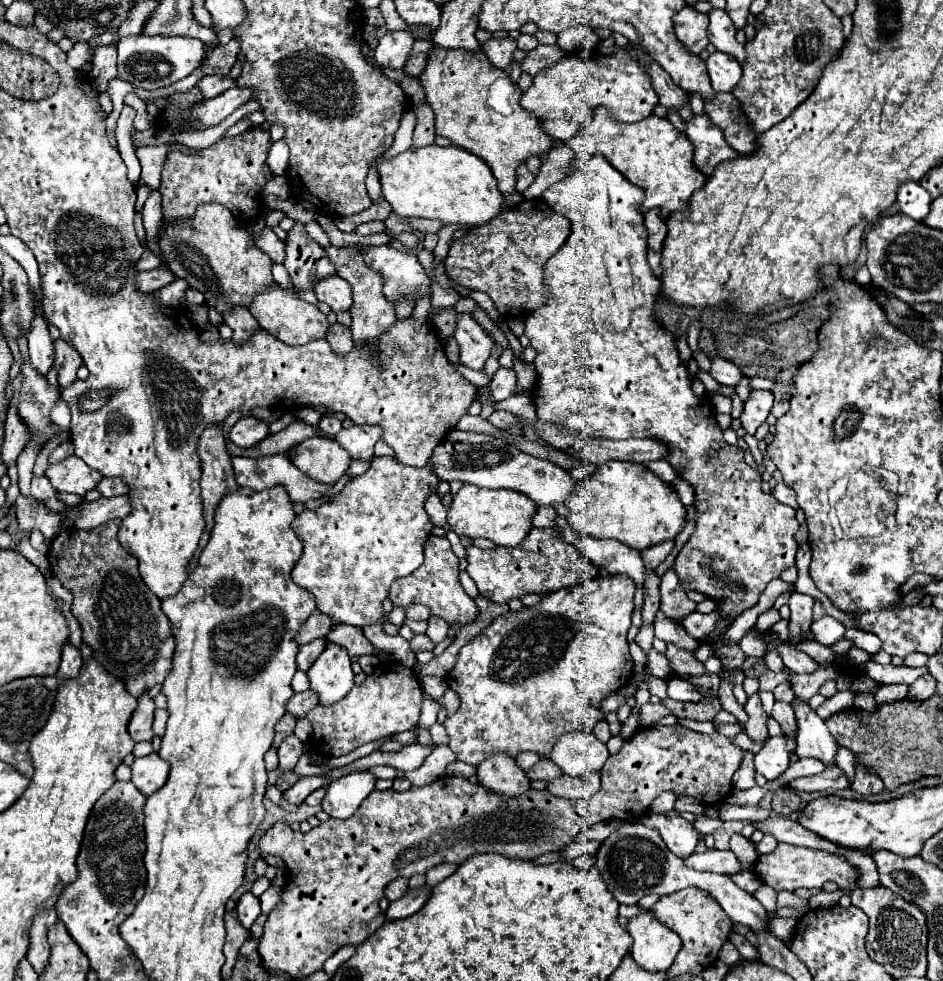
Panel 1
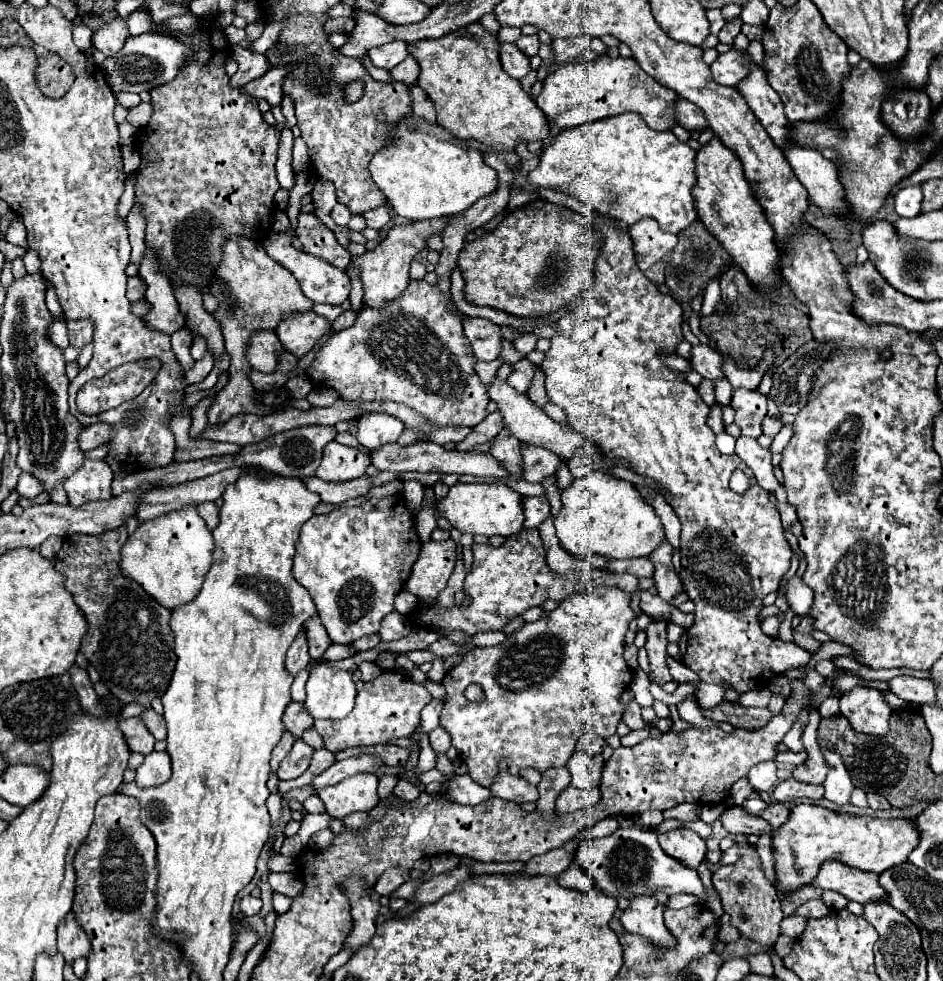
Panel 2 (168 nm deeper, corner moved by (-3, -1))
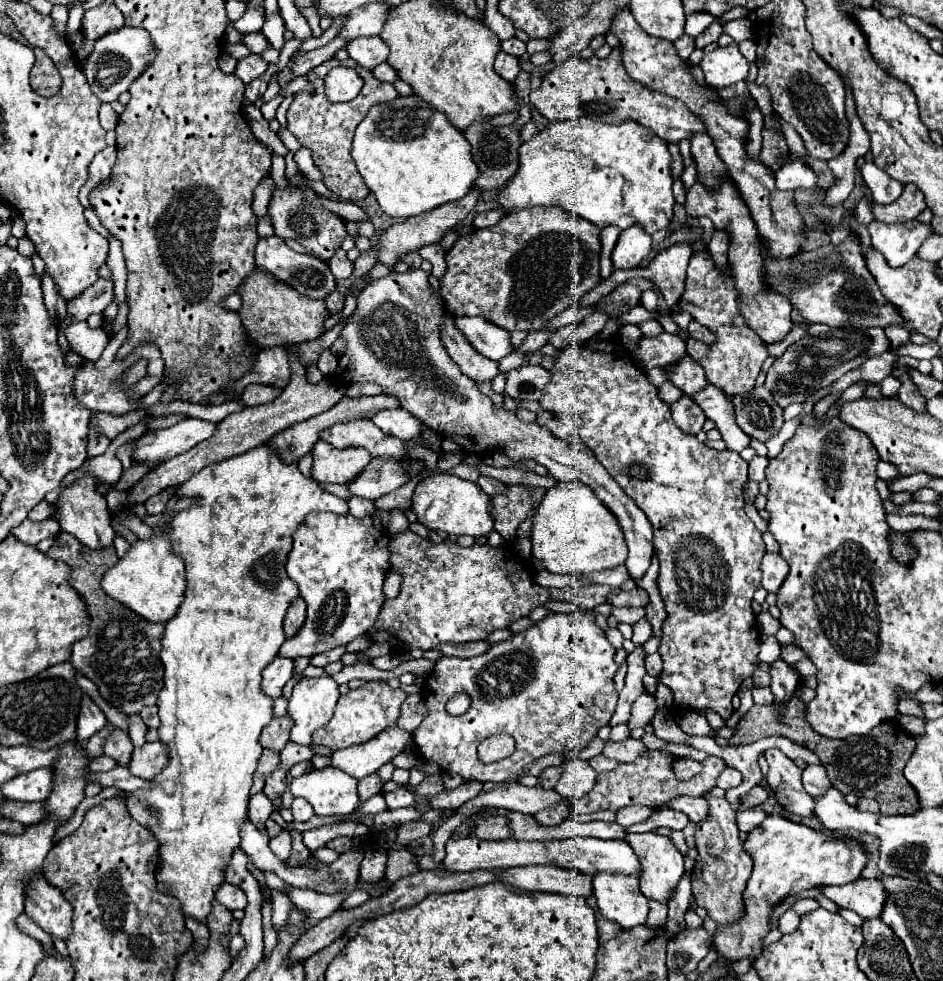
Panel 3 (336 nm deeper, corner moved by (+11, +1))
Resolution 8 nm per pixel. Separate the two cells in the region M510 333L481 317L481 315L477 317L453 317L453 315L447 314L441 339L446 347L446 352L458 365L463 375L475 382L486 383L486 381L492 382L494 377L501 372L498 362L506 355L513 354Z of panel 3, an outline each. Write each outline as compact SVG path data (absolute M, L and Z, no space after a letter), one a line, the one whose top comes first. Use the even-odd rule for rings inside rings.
M447 314L445 324L442 328L441 339L446 347L446 352L452 361L458 365L460 372L473 381L492 382L494 377L501 371L498 362L491 361L479 355L467 342L459 331L455 330L453 315Z
M481 315L477 317L453 317L455 330L466 338L479 355L500 362L506 355L513 354L511 332L498 327Z

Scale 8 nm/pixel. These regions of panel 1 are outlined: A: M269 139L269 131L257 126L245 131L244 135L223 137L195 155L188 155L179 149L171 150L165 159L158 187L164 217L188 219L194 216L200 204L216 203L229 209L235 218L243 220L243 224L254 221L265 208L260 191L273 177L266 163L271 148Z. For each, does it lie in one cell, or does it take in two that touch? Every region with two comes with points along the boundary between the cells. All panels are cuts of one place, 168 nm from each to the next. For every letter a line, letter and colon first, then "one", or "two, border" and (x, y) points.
A: one

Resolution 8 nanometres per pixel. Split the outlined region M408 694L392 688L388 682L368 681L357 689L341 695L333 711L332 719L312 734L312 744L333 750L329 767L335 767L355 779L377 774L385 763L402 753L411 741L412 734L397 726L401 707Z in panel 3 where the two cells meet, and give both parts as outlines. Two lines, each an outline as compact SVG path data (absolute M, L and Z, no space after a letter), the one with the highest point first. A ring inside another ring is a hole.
M368 681L357 689L341 695L333 711L332 719L324 727L312 734L312 744L326 746L336 751L345 747L358 746L370 742L392 727L397 726L401 707L407 701L408 694L402 689L392 688L388 682Z
M398 726L392 727L370 742L333 751L329 767L344 771L355 779L364 779L377 774L385 763L402 753L411 738L411 733Z

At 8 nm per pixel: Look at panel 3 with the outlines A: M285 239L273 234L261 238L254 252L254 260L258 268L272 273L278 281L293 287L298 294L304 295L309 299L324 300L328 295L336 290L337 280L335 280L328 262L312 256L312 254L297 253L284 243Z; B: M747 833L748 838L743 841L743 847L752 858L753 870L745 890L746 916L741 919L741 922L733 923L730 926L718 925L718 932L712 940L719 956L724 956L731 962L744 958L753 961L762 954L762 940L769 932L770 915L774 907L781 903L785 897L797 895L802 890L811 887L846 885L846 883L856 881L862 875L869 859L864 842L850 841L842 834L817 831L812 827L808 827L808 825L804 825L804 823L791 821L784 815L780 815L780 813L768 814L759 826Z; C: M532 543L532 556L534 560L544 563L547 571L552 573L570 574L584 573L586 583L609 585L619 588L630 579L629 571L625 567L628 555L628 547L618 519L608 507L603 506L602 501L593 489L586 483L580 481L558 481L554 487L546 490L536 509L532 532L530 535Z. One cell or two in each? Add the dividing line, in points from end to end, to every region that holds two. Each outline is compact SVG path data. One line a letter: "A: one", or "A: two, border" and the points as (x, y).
A: one
B: one
C: two, border (624, 564), (601, 568), (589, 573), (585, 577)

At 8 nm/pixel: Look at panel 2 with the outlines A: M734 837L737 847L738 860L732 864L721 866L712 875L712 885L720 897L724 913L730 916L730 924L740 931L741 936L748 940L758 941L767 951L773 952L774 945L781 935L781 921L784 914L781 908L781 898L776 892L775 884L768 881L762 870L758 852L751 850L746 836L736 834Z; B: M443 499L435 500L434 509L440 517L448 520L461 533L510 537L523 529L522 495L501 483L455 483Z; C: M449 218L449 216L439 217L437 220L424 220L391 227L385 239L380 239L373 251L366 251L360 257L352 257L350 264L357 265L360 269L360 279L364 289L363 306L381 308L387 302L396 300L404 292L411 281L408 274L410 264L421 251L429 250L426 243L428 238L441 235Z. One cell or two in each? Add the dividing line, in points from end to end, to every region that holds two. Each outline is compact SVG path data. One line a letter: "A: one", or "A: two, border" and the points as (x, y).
A: one
B: one
C: one

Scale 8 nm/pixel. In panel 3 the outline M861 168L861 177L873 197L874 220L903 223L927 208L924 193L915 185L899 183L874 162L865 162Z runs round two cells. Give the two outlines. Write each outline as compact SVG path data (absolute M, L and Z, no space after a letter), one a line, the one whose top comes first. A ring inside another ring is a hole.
M865 162L861 168L861 177L875 204L889 205L897 202L904 191L903 183L884 173L883 169L874 165L874 162Z
M907 184L897 202L889 205L873 204L874 220L884 223L903 223L918 217L927 208L924 193L915 187Z

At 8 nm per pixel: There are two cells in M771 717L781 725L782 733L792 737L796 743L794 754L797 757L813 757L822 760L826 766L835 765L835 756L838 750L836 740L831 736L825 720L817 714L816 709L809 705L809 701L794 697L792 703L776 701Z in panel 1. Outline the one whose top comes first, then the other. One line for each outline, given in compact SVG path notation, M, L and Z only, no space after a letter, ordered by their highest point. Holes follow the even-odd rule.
M794 697L791 703L795 712L795 717L798 723L798 731L796 737L796 750L794 754L797 757L813 757L813 759L822 760L826 766L835 765L835 756L838 750L836 740L831 736L825 720L817 714L816 709L809 705L809 701Z
M776 701L771 717L781 725L782 733L792 737L793 741L796 741L798 723L790 703Z

